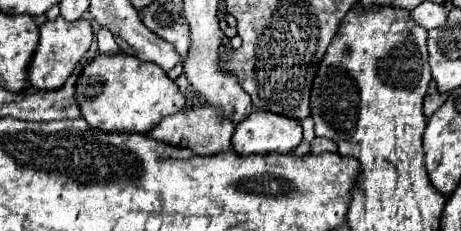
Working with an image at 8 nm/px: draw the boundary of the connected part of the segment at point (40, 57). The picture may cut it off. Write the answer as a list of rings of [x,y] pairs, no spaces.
[[[57,18],[51,22],[45,22],[39,28],[39,44],[37,50],[33,54],[33,60],[27,68],[27,80],[31,86],[41,88],[41,90],[57,90],[65,84],[65,80],[69,78],[69,74],[73,72],[73,68],[77,66],[77,62],[81,60],[81,56],[89,50],[93,42],[93,30],[89,20],[75,20],[69,22],[65,18]]]

